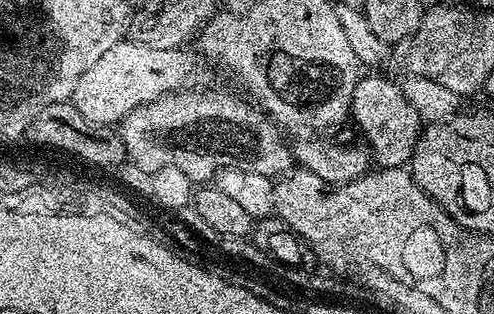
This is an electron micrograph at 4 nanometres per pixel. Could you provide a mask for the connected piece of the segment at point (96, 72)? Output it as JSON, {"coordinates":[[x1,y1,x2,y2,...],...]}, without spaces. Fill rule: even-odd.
{"coordinates":[[133,40,117,42,80,76,74,89,73,103,76,112,92,124,111,128,117,127,136,108,155,102,166,94,176,94,179,90,193,87,198,78,199,59,189,54,189,49,161,50,148,48]]}

